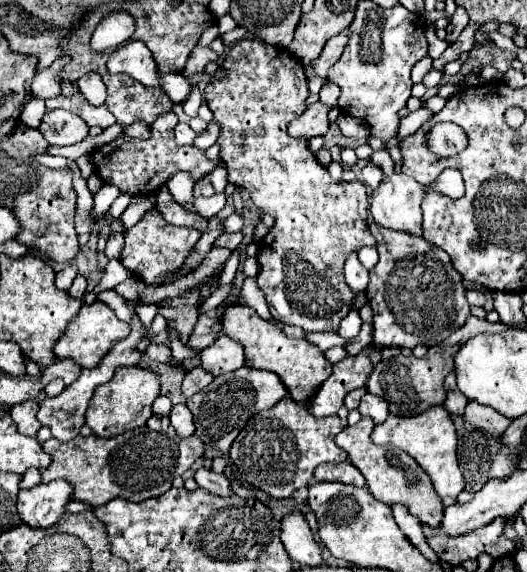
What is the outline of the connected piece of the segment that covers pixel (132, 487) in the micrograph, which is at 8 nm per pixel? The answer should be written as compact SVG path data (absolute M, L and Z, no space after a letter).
M153 414L145 426L133 428L109 440L101 440L93 434L87 438L77 436L69 442L49 438L41 444L41 448L53 458L47 468L41 468L41 480L67 480L73 484L73 500L89 504L93 508L103 506L119 496L129 502L161 496L171 488L173 478L189 470L193 462L197 462L205 452L205 444L201 444L197 436L181 438L171 426L169 418L157 414Z

